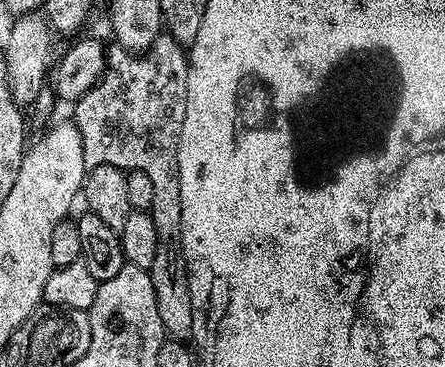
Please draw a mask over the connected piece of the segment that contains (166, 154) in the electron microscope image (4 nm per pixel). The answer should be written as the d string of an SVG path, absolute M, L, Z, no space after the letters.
M100 84L92 85L86 93L82 95L72 106L73 114L71 120L77 126L79 135L83 139L83 159L89 169L94 169L100 165L110 165L111 167L119 167L123 170L134 169L135 171L143 171L150 177L151 184L154 186L154 202L148 212L152 215L152 222L155 231L158 232L158 246L155 252L153 265L148 269L151 275L151 283L155 292L155 304L158 306L159 319L163 322L166 334L174 340L186 340L192 336L194 316L191 314L191 295L189 287L189 273L186 271L185 257L182 255L182 192L179 186L179 163L178 163L178 147L181 132L183 131L183 115L187 115L187 91L184 87L177 89L101 89Z

